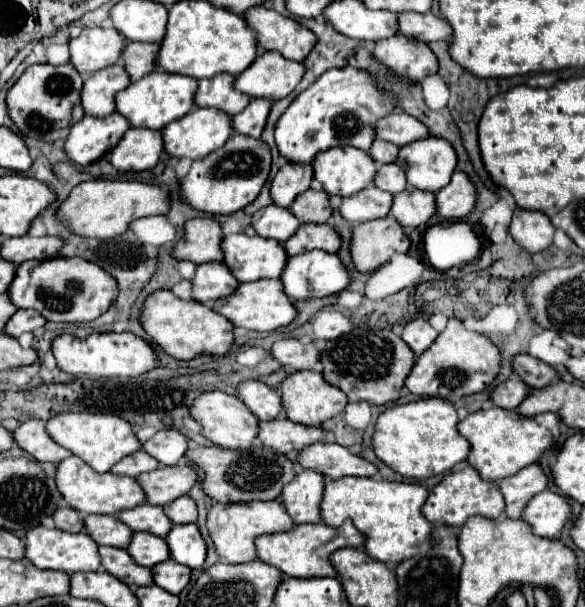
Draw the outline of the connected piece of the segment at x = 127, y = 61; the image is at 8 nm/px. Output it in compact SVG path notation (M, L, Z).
M129 43L123 51L123 65L129 69L131 81L139 81L143 75L155 69L159 45L157 43Z

